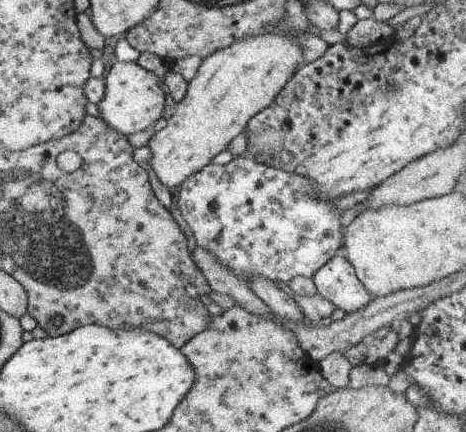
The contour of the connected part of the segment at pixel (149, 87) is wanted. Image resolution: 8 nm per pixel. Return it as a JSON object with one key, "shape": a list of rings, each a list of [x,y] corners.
{"shape":[[[116,62],[105,81],[105,97],[97,105],[100,118],[117,133],[129,136],[151,127],[163,117],[165,93],[161,81],[153,72],[140,66],[137,62]]]}

